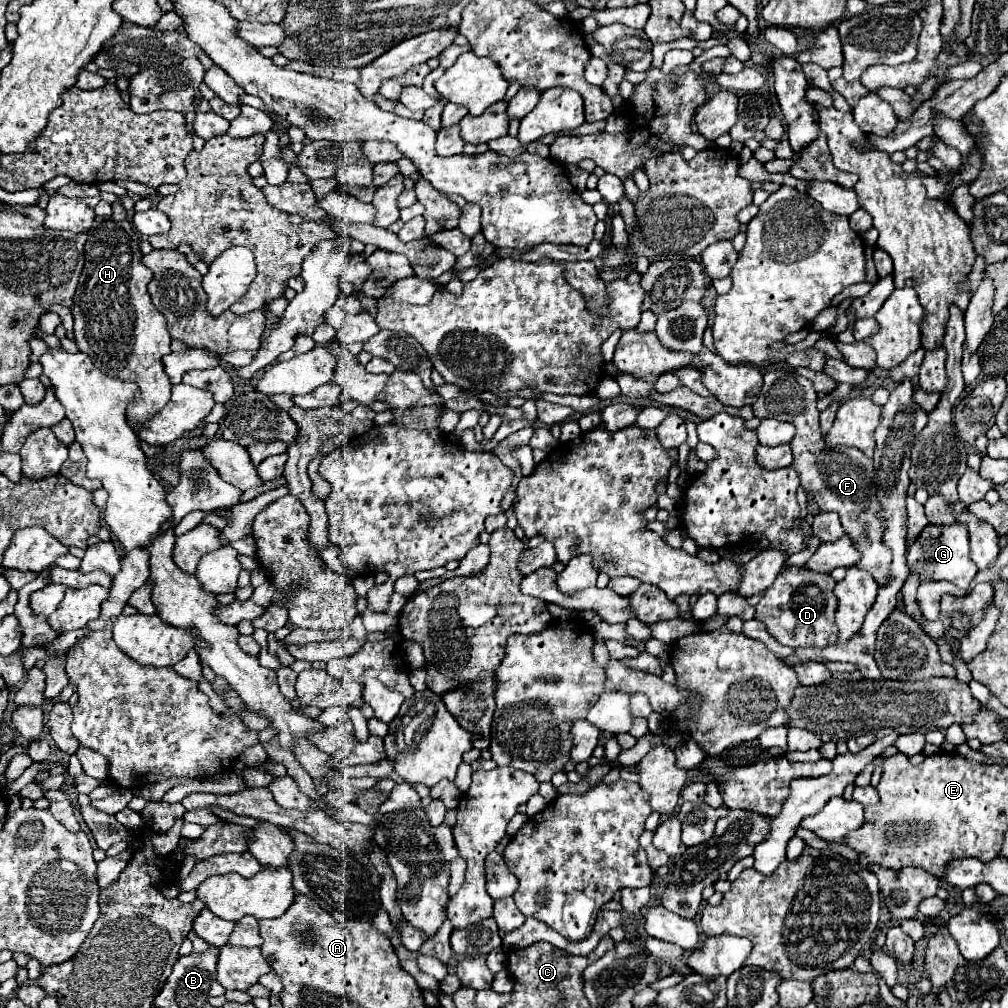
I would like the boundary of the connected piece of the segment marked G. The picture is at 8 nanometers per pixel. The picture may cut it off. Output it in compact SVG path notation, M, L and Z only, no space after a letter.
M928 524L916 542L910 544L908 552L908 568L912 574L918 574L922 582L926 580L946 580L956 584L960 590L968 590L972 584L978 568L970 560L970 536L966 532L966 524L952 524L952 526L934 526Z

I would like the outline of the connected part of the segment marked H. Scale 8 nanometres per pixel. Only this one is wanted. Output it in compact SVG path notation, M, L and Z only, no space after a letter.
M120 200L112 204L114 214L110 218L96 218L96 226L90 228L88 240L86 240L86 264L74 294L72 314L74 314L74 336L80 352L86 352L94 364L112 378L130 380L136 382L140 393L134 402L128 404L127 417L132 425L136 425L135 431L140 429L138 424L149 420L157 412L160 412L172 394L170 378L166 376L162 368L162 356L170 354L170 334L166 330L164 316L154 308L150 294L148 294L148 282L152 280L150 268L142 264L142 252L138 248L140 234L132 226L128 212L122 208Z

